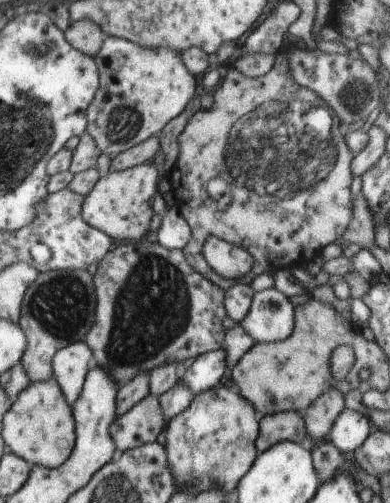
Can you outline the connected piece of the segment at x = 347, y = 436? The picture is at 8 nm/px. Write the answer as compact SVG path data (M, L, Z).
M345 408L336 418L328 441L342 453L354 451L370 435L370 418L358 410Z

